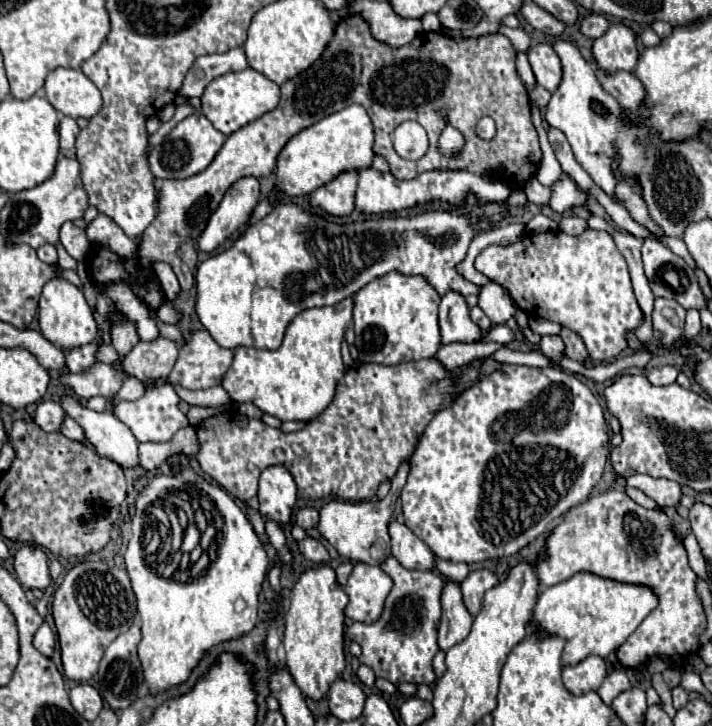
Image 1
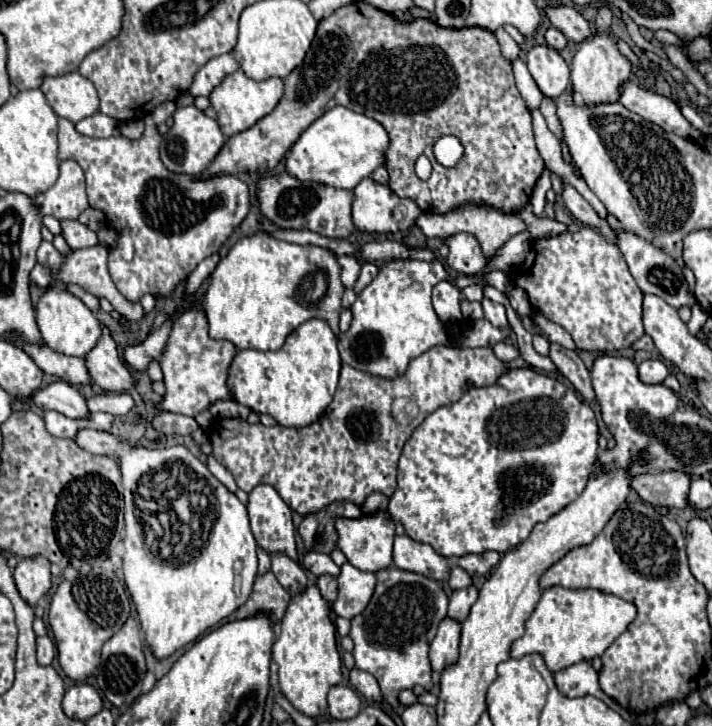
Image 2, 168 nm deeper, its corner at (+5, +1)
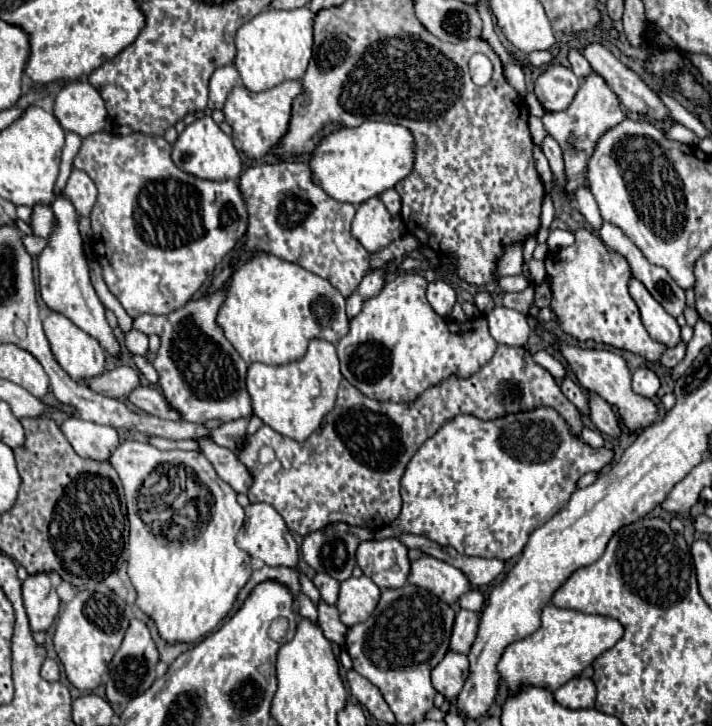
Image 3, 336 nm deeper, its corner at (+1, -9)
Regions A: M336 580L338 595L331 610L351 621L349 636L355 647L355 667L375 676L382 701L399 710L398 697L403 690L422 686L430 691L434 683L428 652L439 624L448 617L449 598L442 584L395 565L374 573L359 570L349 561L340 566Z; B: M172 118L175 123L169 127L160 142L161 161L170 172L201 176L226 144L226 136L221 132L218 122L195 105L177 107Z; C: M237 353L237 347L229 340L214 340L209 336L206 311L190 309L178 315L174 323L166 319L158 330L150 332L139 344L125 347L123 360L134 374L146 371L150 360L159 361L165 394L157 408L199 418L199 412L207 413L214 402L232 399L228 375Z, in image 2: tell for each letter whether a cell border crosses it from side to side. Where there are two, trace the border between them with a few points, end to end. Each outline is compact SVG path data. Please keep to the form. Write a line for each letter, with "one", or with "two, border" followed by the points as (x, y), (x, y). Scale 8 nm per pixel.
A: two, border (375, 573), (375, 585), (372, 595), (362, 610), (351, 620)
B: one
C: two, border (172, 323), (166, 342), (159, 354), (159, 360)

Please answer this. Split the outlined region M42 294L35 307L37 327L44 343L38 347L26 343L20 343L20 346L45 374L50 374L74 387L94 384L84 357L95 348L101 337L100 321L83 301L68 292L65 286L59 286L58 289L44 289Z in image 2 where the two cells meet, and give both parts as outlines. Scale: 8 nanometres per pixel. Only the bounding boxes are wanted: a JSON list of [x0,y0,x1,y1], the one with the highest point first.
[[36,288,101,357],[20,343,94,387]]

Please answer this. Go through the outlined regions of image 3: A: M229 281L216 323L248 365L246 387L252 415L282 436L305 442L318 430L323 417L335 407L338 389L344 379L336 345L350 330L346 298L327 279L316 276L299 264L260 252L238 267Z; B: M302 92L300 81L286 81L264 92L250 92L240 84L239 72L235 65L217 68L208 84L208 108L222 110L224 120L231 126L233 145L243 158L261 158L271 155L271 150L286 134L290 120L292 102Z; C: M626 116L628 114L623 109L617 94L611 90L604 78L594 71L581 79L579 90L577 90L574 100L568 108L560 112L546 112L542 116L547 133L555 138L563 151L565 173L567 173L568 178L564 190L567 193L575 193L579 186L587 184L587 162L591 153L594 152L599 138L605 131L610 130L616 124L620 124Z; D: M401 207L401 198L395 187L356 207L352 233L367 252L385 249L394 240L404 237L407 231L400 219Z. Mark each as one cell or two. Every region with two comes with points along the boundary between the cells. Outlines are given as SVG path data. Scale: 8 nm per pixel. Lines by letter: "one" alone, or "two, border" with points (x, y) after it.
A: two, border (335, 345), (326, 339), (313, 337), (299, 359), (280, 364), (253, 361), (248, 365)
B: two, border (239, 82), (226, 96), (222, 109)
C: one
D: two, border (380, 196), (382, 203), (394, 215), (399, 217)

